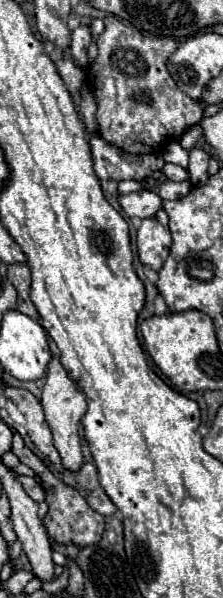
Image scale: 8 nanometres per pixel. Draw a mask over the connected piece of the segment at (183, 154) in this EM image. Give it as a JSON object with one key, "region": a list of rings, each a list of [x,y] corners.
{"region":[[[169,142],[167,152],[163,152],[163,160],[165,160],[165,162],[173,162],[173,164],[179,164],[179,166],[187,168],[187,162],[189,162],[189,150],[181,148],[181,144],[179,144],[179,142]]]}

